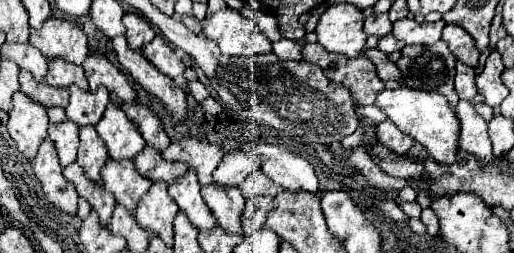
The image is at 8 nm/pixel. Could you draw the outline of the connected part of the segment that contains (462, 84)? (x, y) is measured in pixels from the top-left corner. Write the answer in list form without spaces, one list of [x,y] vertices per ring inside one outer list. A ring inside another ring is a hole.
[[[457,60],[457,74],[455,74],[455,92],[459,94],[459,98],[463,100],[473,100],[473,96],[477,94],[477,86],[475,86],[475,70],[463,62]]]

